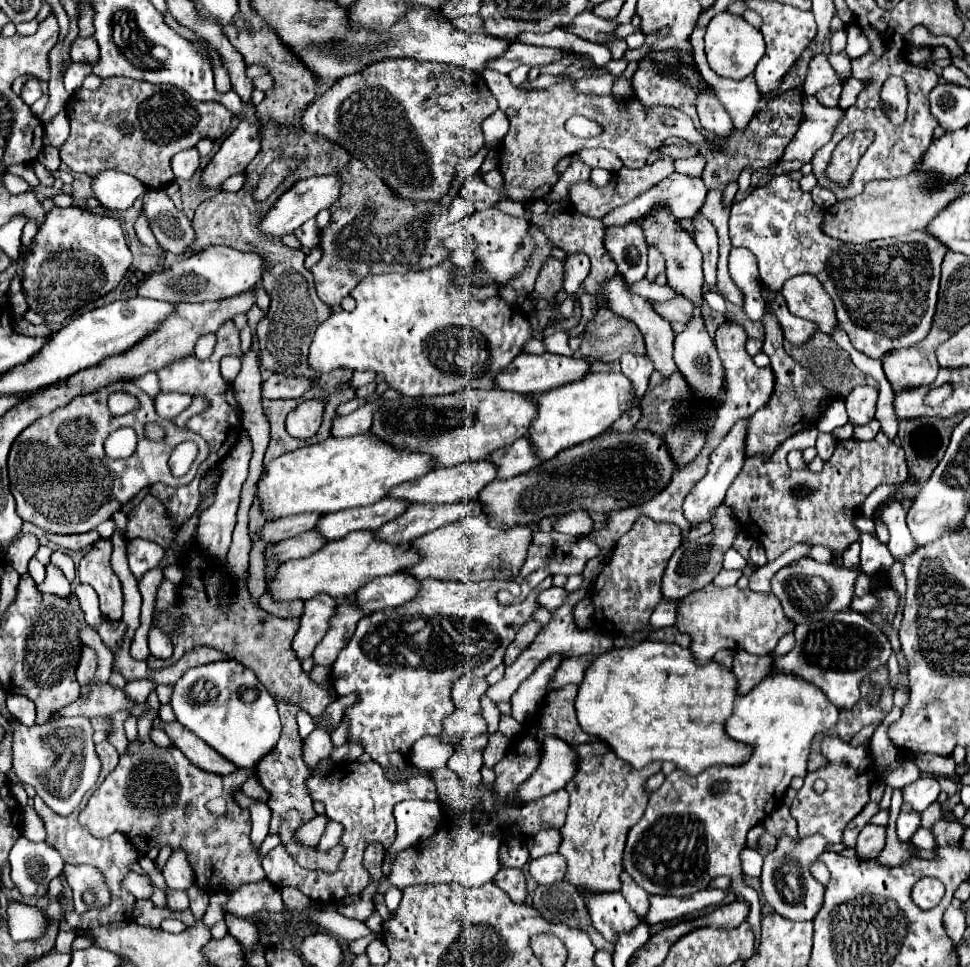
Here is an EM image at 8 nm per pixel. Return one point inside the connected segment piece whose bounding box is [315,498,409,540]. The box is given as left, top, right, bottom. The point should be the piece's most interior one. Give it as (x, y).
(337, 525)

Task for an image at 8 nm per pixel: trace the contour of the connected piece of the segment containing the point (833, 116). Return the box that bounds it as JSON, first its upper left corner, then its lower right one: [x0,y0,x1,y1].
[759,96,845,186]

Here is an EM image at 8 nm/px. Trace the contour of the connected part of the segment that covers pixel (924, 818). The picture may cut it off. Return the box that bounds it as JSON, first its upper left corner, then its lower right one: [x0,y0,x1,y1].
[921,802,941,828]

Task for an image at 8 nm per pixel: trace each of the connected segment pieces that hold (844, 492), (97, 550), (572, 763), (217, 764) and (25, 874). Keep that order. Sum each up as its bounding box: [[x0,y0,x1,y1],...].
[[725,427,909,560],[77,540,123,620],[517,736,577,802],[153,716,237,776],[9,834,65,898]]

